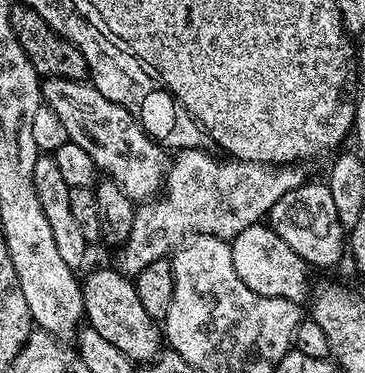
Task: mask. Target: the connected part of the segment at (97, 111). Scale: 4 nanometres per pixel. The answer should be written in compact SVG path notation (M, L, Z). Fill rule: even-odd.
M59 76L42 80L42 98L45 107L56 110L60 122L64 122L70 143L88 150L99 171L118 183L128 198L145 202L159 195L168 171L168 156L142 129L135 113L123 104L104 98L104 94L89 82L65 80Z

